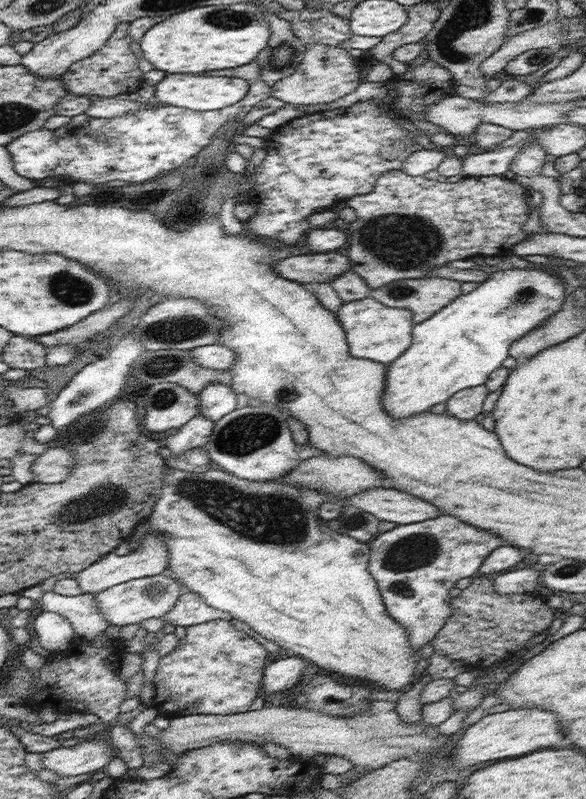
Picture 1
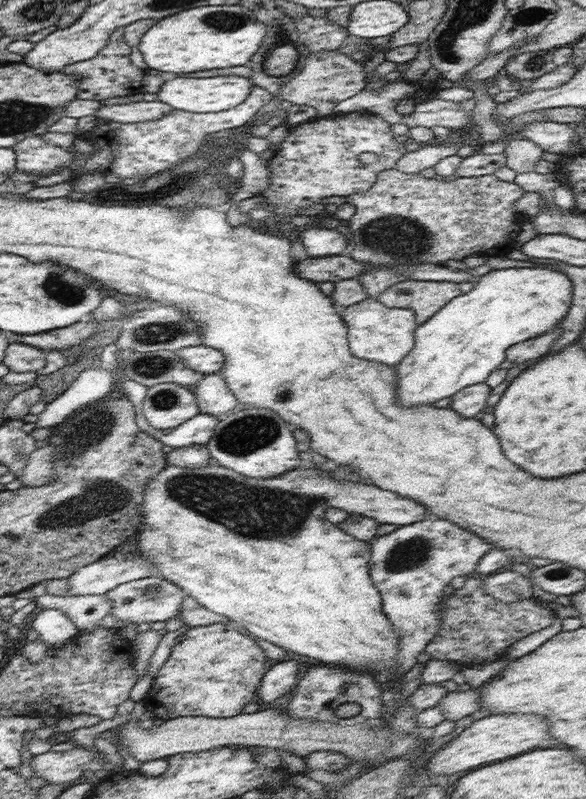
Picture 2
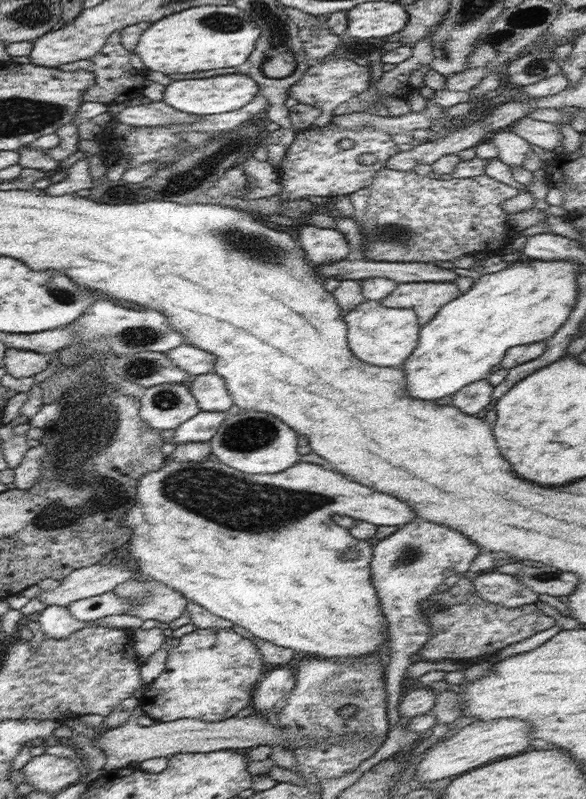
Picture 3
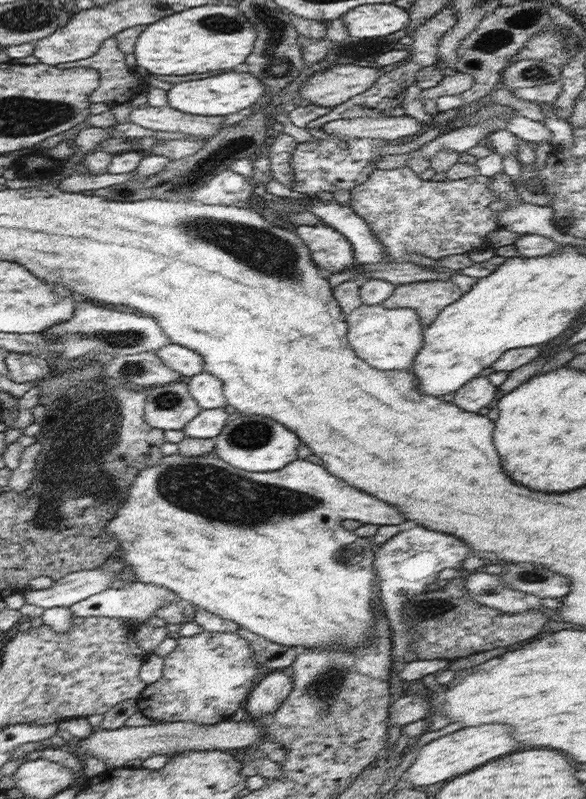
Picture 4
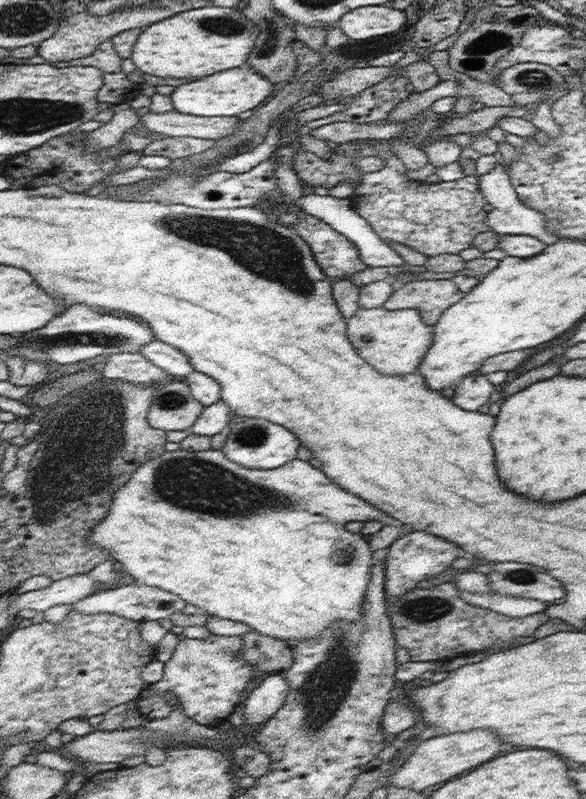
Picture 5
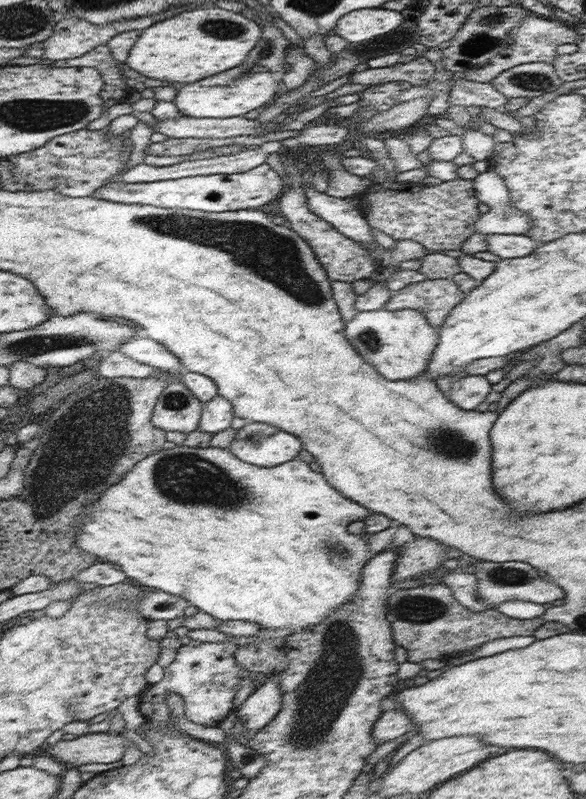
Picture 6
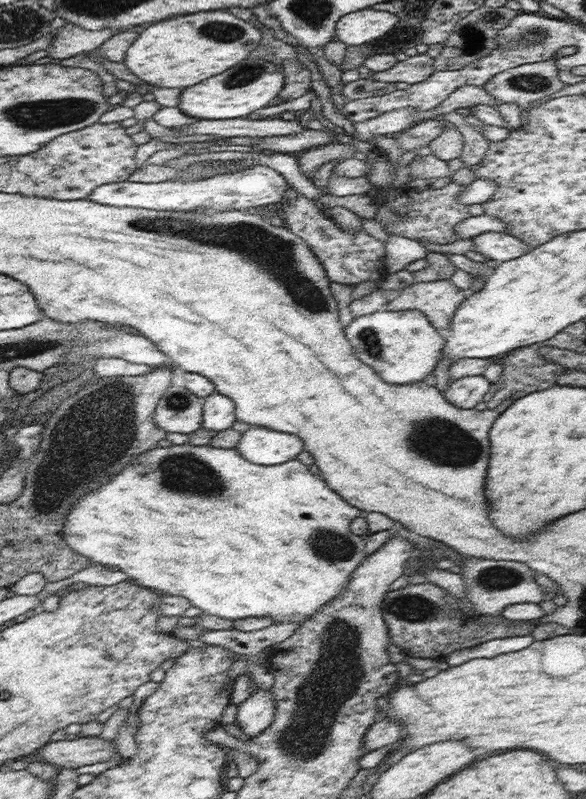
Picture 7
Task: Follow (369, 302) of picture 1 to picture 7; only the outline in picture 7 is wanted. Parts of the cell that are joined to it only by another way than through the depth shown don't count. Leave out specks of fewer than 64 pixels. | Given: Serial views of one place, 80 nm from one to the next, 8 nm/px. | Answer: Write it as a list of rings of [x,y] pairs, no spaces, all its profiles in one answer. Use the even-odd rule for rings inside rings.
[[[379,309],[374,314],[366,314],[345,328],[346,338],[354,347],[356,356],[372,366],[384,382],[390,384],[410,384],[429,381],[432,371],[441,360],[445,345],[444,333],[441,333],[422,312],[416,309],[391,311]]]

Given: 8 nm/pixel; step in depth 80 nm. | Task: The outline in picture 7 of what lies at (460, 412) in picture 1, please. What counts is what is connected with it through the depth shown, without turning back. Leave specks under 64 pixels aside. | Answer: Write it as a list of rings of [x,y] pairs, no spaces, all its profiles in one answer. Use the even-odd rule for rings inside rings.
[[[484,375],[465,376],[448,385],[444,395],[454,406],[474,409],[482,397],[490,390],[491,382]]]

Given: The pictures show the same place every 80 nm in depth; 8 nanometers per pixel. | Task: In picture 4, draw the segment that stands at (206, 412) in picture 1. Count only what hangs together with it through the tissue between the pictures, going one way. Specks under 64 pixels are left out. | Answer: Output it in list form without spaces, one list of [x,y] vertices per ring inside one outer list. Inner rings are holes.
[[[203,370],[185,381],[192,398],[202,409],[220,409],[227,406],[222,381],[213,374]]]

